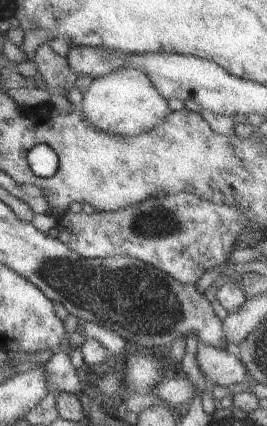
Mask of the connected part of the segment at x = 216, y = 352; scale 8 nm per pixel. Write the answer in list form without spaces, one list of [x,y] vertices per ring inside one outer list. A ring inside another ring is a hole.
[[[199,344],[196,360],[200,372],[217,386],[231,386],[248,380],[247,370],[234,349],[226,350]]]

